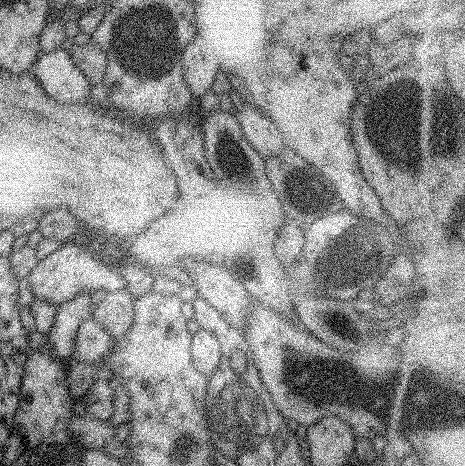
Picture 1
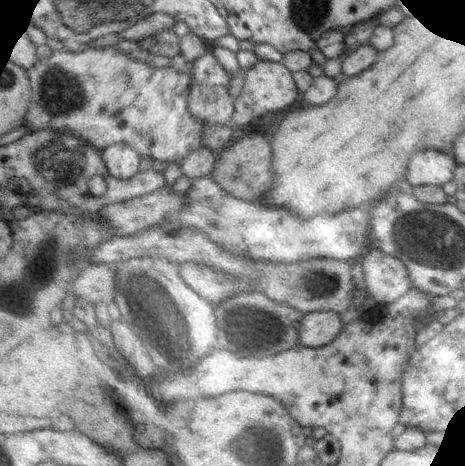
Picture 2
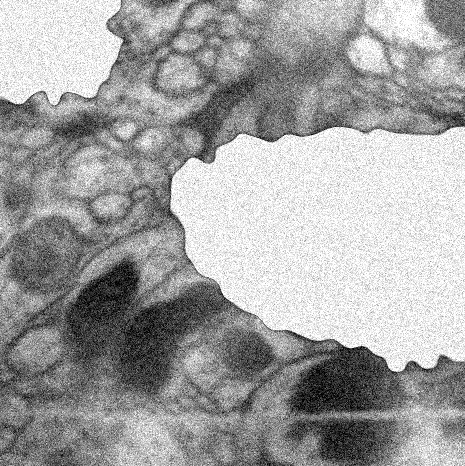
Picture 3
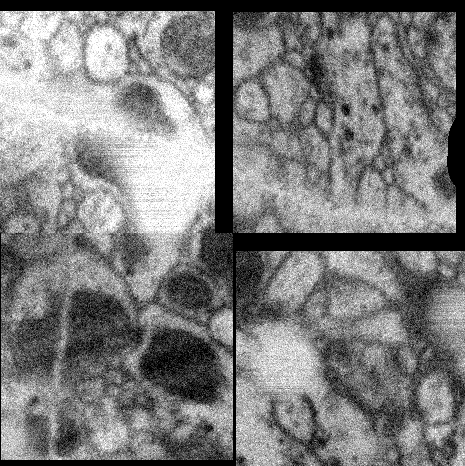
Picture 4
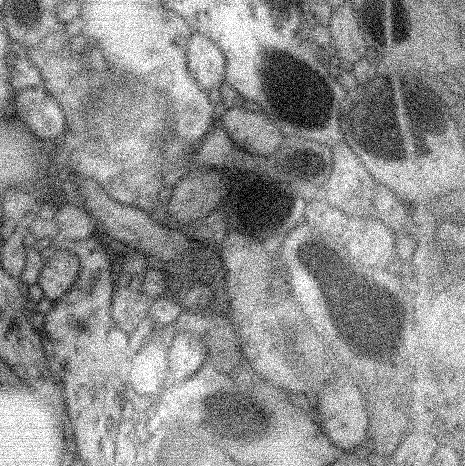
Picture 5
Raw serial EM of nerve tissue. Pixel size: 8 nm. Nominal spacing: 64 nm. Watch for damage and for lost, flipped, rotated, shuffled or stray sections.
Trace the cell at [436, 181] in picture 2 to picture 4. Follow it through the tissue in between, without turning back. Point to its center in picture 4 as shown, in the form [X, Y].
[435, 397]

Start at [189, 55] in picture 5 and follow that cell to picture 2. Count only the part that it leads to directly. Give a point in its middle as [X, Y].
[387, 279]

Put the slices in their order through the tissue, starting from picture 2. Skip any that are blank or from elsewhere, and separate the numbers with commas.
2, 1, 3, 4, 5

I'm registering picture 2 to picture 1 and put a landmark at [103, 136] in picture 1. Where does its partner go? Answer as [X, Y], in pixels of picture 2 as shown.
[372, 163]

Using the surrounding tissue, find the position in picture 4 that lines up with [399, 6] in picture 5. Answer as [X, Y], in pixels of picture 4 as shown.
[37, 450]

